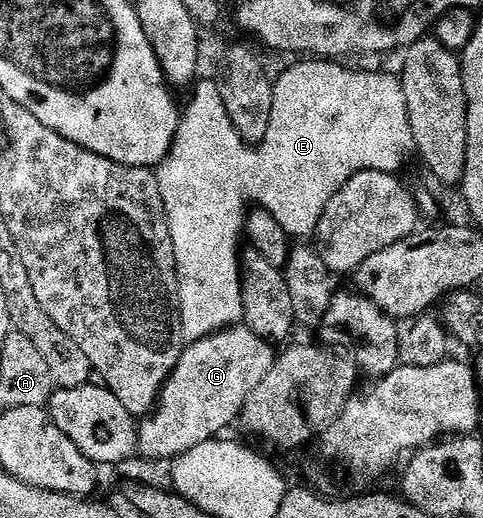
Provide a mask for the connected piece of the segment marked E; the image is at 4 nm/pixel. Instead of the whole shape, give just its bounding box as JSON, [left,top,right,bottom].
[155,58,415,344]

